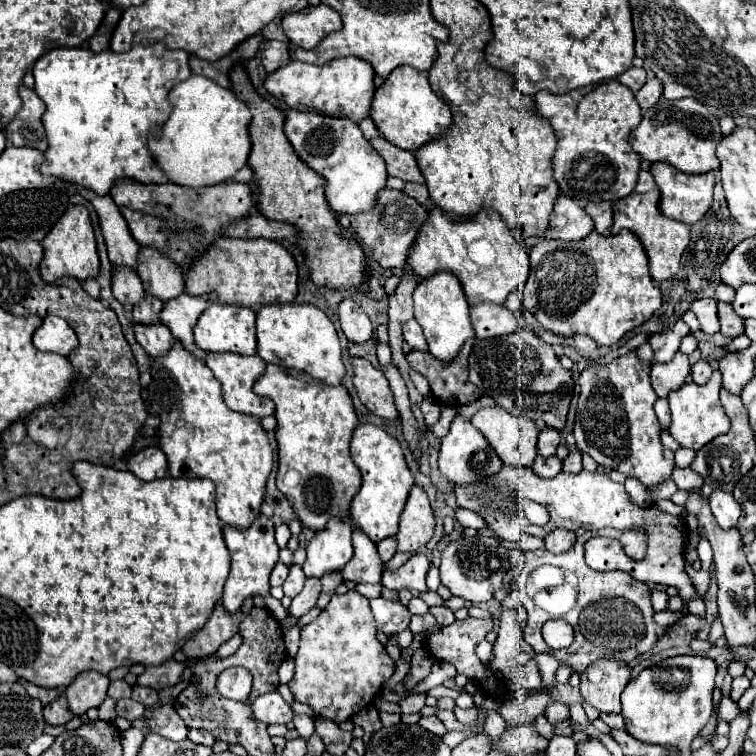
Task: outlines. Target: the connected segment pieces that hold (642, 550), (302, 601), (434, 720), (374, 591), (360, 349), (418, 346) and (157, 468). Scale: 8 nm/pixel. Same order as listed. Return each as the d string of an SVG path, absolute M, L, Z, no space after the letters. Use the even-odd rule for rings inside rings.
M600 529L598 535L604 537L614 537L622 543L622 549L626 551L626 555L634 561L642 559L646 555L648 549L648 535L646 529L628 529L628 531L616 531L616 529Z
M306 579L304 589L292 599L292 605L290 605L288 613L292 617L300 619L304 613L308 613L316 605L318 595L320 595L320 579Z
M430 715L430 717L422 717L420 721L418 721L426 731L430 731L430 733L434 733L434 735L444 735L446 733L446 727L440 723L440 719L436 717L436 715Z
M360 583L360 585L356 585L356 591L360 595L364 595L366 599L380 597L380 585L378 583Z
M366 341L366 343L350 343L348 345L348 351L352 357L364 357L368 359L374 367L380 367L378 365L378 357L376 357L376 341Z
M410 319L408 323L404 323L404 341L410 345L410 349L414 351L424 351L428 353L428 347L426 347L426 339L422 335L422 327L416 323L416 319Z
M148 447L148 449L140 451L140 453L134 453L128 459L128 469L136 477L140 477L144 481L166 477L168 475L168 467L166 465L168 465L166 463L166 455L158 447Z

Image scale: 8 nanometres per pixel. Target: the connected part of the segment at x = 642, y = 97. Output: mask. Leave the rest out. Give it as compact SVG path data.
M648 79L646 83L644 83L644 87L636 93L636 101L638 101L638 105L640 105L640 109L642 111L646 111L646 109L650 109L658 99L660 99L660 95L662 95L662 83L660 83L660 79Z

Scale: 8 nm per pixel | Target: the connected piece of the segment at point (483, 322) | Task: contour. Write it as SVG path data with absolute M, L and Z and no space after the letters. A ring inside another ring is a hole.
M480 303L470 307L470 319L476 331L476 339L492 339L520 329L520 321L510 313L506 305Z

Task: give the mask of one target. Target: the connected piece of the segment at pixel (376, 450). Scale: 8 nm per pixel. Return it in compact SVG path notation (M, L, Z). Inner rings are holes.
M372 423L358 425L352 435L350 453L352 453L352 461L358 465L358 469L362 471L362 479L364 479L358 495L352 499L350 515L352 515L352 521L372 541L378 543L386 537L396 535L400 513L408 501L410 489L414 487L414 475L410 473L406 465L400 443L378 425L372 425Z

